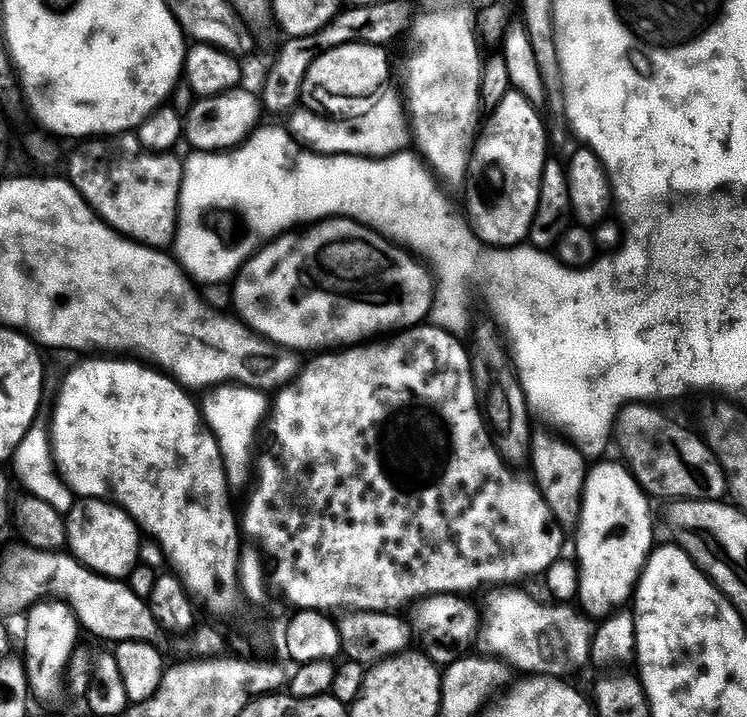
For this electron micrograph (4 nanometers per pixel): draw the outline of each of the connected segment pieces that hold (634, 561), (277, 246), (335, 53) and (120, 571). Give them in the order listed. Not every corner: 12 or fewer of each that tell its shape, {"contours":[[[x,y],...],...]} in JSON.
{"contours":[[[623,463],[587,473],[578,604],[633,599],[654,551],[650,497]],[[356,220],[264,245],[235,315],[316,354],[423,325],[433,273]],[[387,47],[321,52],[303,95],[332,118],[361,116],[385,91]],[[108,500],[66,513],[71,555],[123,581],[141,563],[141,529]]]}

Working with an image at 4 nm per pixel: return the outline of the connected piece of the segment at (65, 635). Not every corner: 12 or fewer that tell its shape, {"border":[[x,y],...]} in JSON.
{"border":[[63,602],[27,609],[31,691],[62,692],[82,629]]}

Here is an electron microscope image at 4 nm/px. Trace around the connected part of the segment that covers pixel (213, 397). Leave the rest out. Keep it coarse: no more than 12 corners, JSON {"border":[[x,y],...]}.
{"border":[[233,383],[202,400],[229,485],[253,475],[256,431],[270,408]]}

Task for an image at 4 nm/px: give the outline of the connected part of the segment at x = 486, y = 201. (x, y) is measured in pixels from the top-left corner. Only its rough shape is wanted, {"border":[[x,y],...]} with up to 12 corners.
{"border":[[518,91],[491,109],[471,171],[485,245],[531,237],[545,117]]}

